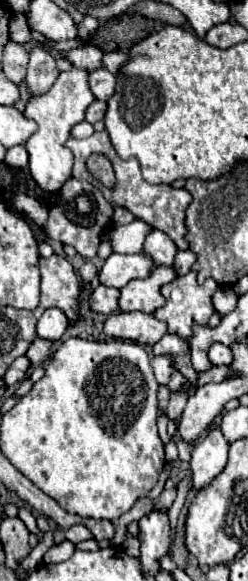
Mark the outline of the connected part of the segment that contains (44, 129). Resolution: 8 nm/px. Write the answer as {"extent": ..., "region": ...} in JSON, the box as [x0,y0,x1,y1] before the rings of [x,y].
{"extent":[24,66,94,192],"region":[[[72,66],[68,72],[60,72],[58,80],[46,94],[30,96],[24,116],[38,122],[38,130],[30,136],[26,142],[26,150],[30,156],[30,174],[36,180],[36,184],[48,192],[56,192],[64,186],[64,182],[72,176],[72,164],[74,154],[64,146],[70,130],[76,122],[84,120],[86,108],[94,102],[94,94],[88,86],[88,70]]]}

